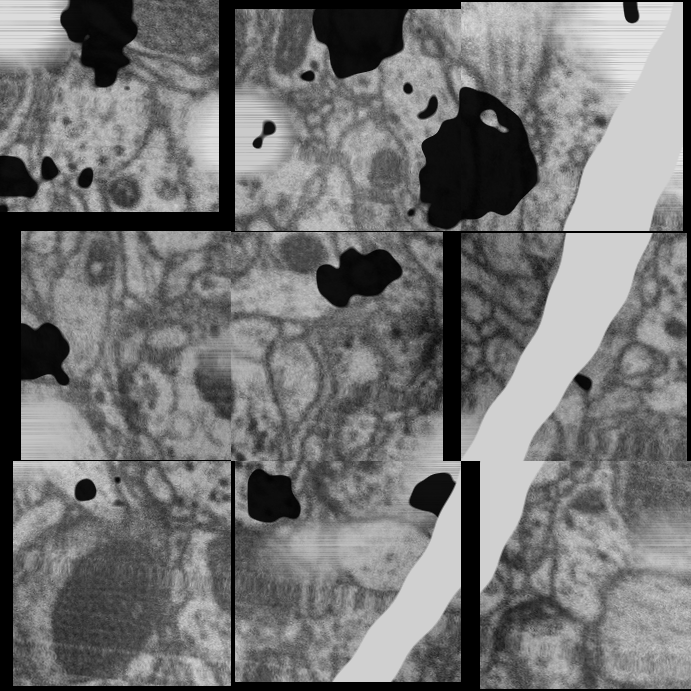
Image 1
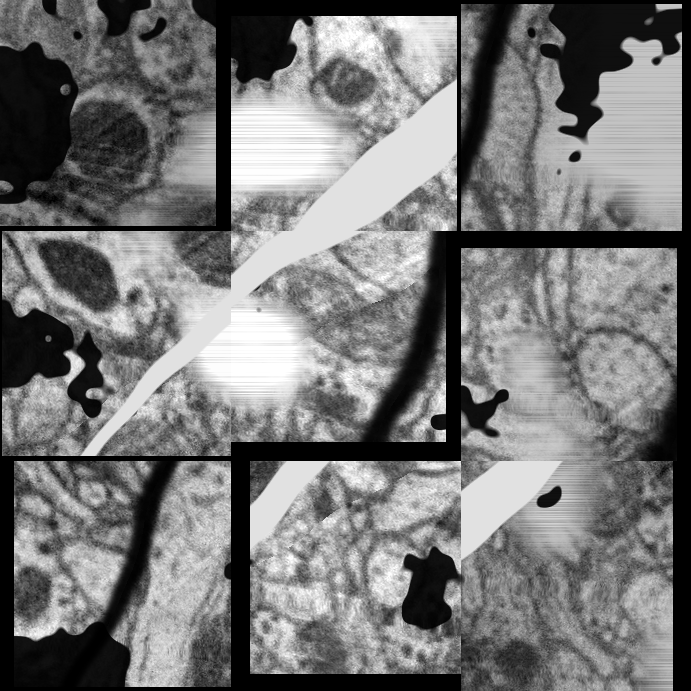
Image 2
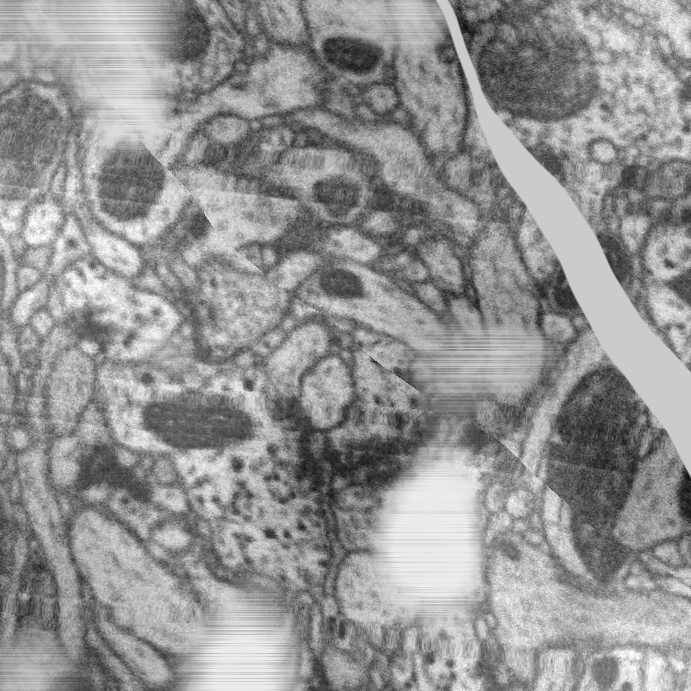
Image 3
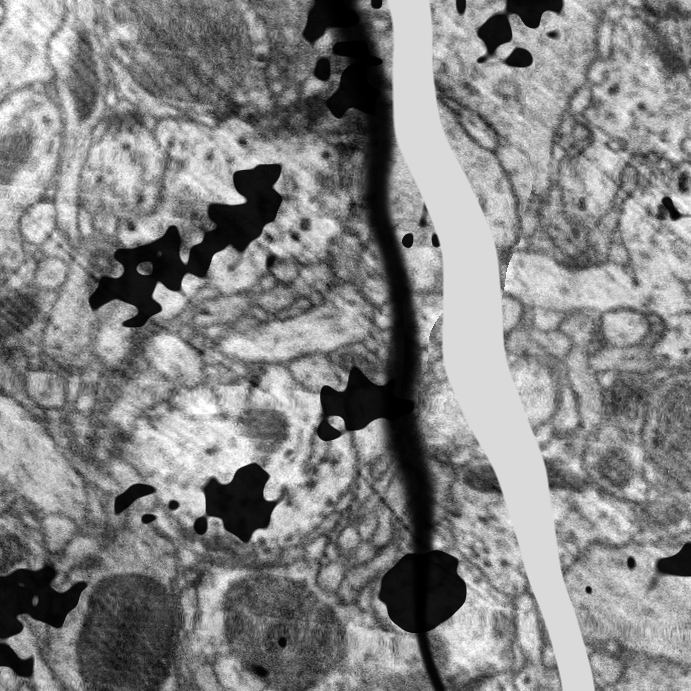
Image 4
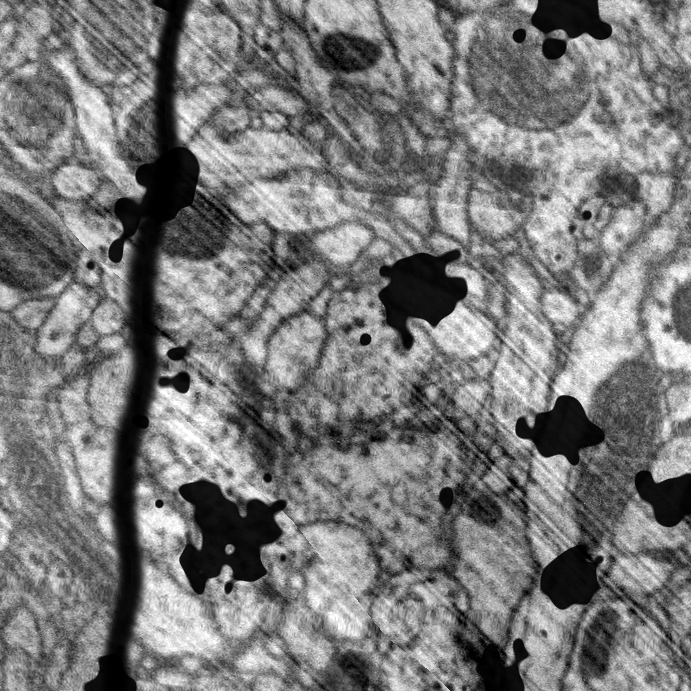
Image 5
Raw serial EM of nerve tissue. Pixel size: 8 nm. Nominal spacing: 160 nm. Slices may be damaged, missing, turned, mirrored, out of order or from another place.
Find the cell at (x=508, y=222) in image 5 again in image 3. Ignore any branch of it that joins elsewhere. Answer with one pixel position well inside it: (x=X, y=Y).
(x=400, y=163)

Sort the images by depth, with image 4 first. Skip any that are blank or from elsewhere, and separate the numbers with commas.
4, 1, 3, 5, 2

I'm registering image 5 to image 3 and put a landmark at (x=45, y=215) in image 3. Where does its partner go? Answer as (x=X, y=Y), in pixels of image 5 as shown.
(x=78, y=178)

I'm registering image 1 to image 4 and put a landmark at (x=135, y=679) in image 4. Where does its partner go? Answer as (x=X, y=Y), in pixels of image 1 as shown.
(x=119, y=639)

